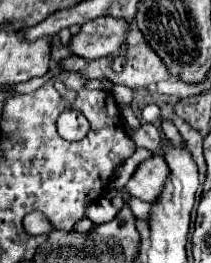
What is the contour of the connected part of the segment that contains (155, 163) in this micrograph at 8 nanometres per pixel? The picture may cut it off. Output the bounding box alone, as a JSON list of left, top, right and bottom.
[125,153,169,203]

